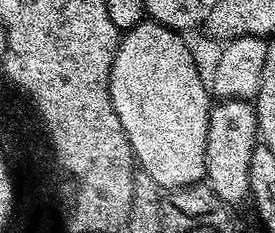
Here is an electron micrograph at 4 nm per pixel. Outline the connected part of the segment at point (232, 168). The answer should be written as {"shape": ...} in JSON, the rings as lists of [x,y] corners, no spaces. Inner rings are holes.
{"shape":[[[222,100],[209,109],[205,173],[209,189],[225,205],[234,206],[249,197],[250,158],[258,137],[256,110],[249,101]]]}

